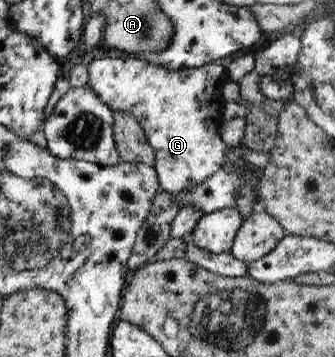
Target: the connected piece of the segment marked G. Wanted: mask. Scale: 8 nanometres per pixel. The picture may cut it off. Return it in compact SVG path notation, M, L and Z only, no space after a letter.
M100 58L87 65L89 80L87 83L98 94L98 97L110 106L112 111L130 112L145 131L148 145L155 155L153 169L156 171L158 185L164 192L180 194L192 191L202 185L226 163L226 153L232 149L220 137L222 107L226 102L221 95L223 83L229 81L227 60L212 61L199 68L169 70L149 64L146 60L135 58Z

